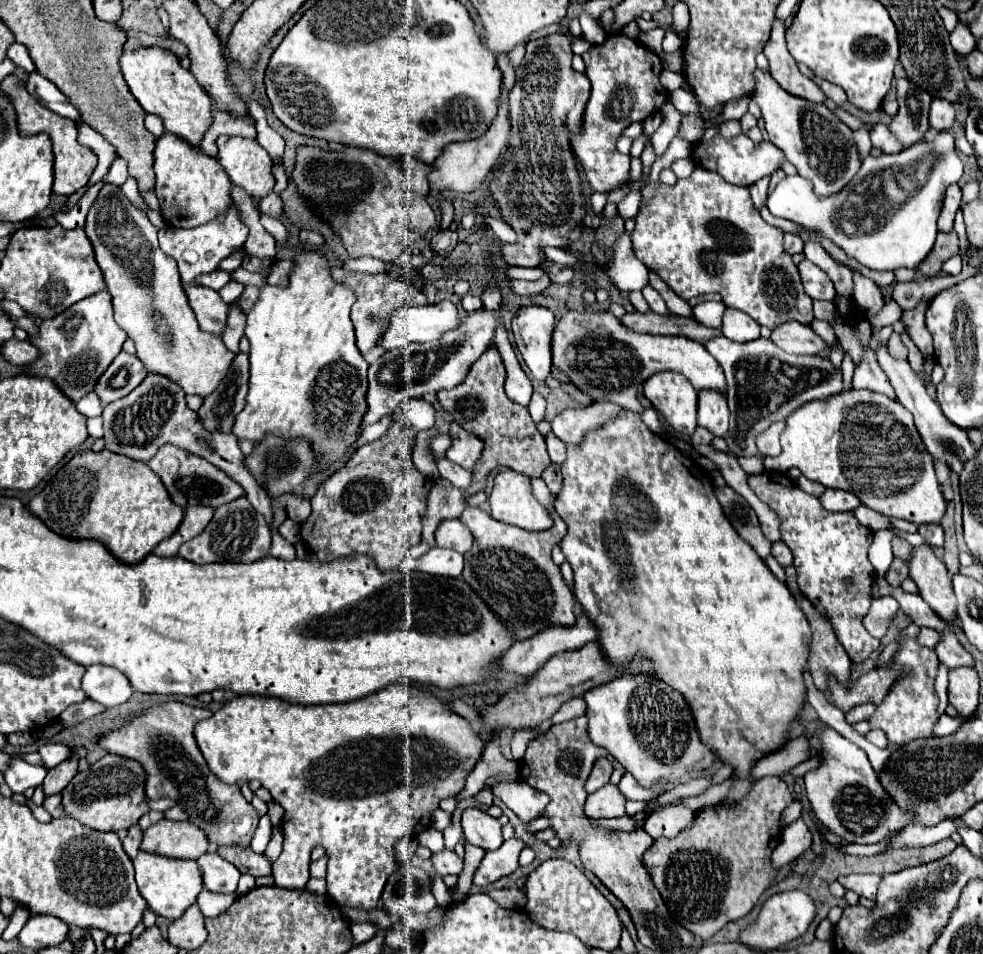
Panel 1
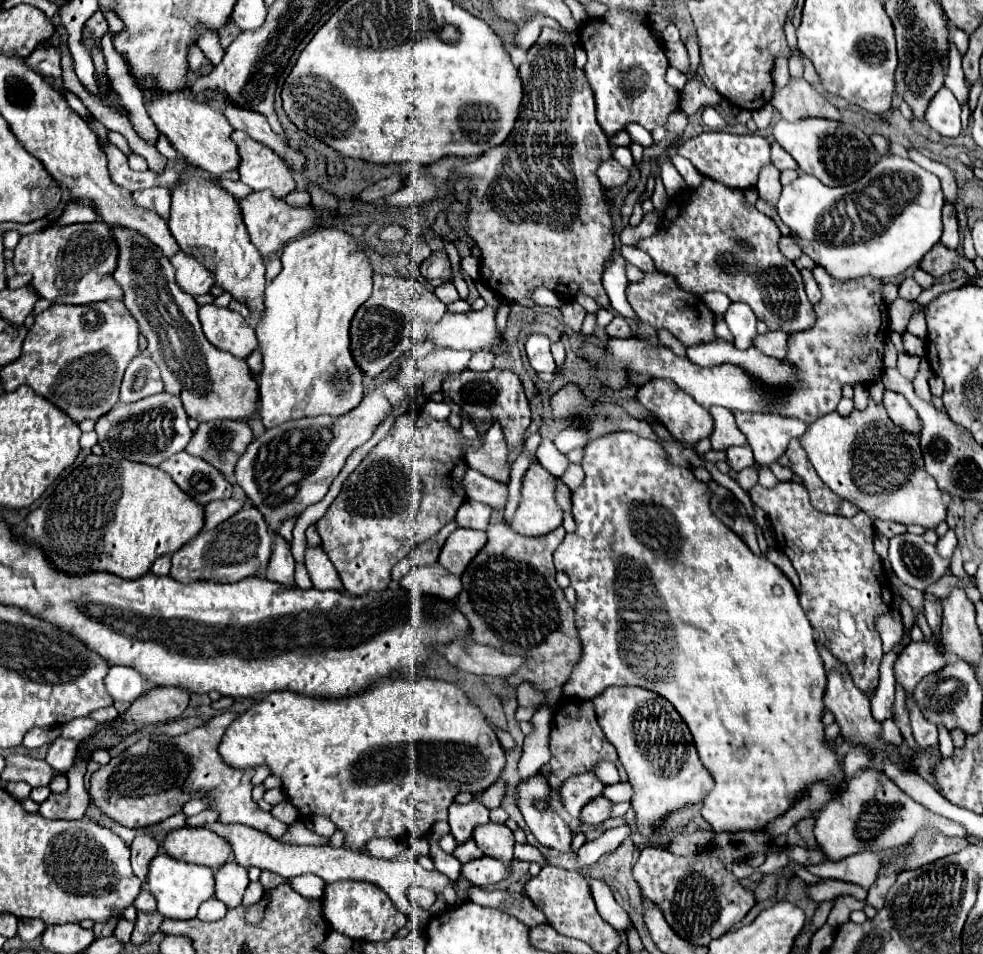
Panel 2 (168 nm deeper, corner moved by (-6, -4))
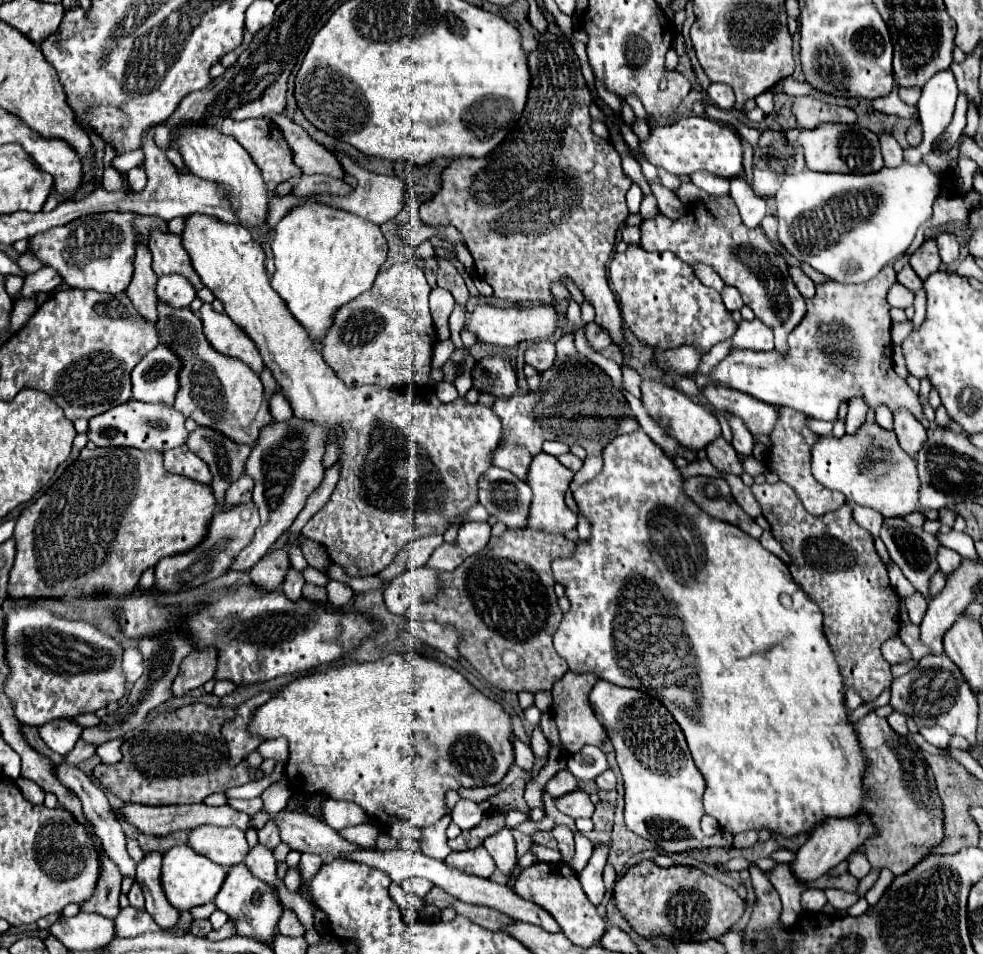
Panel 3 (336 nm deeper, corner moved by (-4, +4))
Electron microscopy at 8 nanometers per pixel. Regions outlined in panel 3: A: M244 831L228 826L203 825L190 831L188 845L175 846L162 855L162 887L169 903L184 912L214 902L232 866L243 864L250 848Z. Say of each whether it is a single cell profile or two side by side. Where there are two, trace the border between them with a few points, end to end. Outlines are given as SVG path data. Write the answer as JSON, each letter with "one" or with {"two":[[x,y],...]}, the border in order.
{"A":{"two":[[188,844],[194,851],[224,865],[228,869]]}}

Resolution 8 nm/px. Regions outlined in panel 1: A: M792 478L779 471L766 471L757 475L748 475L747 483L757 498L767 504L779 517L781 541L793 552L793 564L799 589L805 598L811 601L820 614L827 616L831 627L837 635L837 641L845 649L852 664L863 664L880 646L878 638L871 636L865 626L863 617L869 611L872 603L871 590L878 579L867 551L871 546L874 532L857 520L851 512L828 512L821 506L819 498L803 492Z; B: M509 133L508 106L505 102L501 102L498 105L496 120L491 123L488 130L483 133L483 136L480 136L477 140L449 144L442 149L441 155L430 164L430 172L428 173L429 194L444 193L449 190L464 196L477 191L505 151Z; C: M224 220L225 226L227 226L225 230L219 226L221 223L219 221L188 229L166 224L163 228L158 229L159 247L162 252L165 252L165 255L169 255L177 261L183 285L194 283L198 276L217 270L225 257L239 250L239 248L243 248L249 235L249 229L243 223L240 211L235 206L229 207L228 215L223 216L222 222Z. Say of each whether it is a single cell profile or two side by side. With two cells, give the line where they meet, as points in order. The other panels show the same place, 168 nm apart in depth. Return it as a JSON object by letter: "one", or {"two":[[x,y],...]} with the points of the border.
{"A":"one","B":"one","C":"one"}

